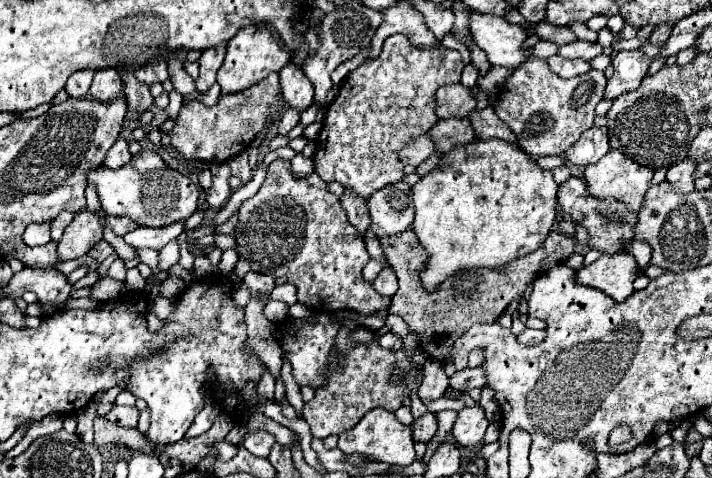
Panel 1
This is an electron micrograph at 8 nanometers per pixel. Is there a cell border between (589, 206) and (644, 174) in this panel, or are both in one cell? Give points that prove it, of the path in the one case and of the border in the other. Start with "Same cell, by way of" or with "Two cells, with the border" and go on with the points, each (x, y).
Two cells, with the border (584, 179), (588, 192), (592, 196), (595, 196), (597, 199), (616, 199), (624, 203), (629, 211), (638, 213)

